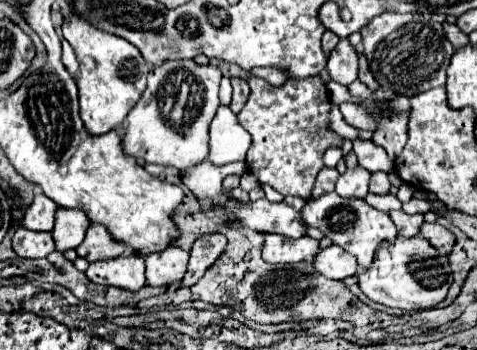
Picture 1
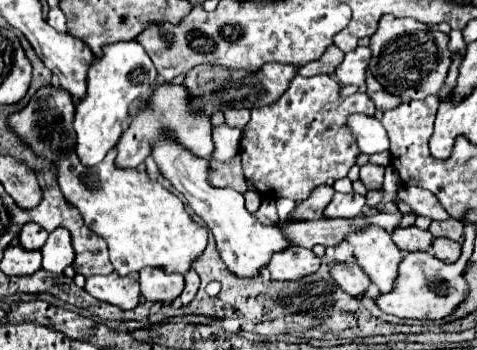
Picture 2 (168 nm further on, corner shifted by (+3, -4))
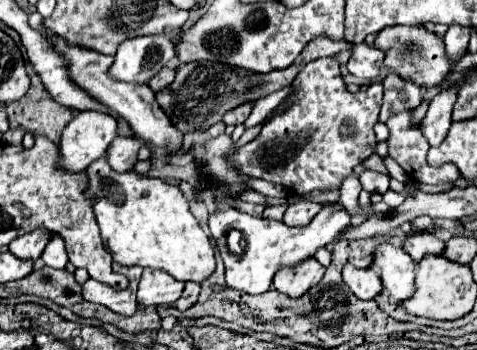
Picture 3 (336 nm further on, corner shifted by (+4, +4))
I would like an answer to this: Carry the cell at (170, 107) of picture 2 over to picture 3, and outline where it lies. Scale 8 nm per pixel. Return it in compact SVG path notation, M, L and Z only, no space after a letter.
M116 136L108 148L108 164L114 172L128 172L136 164L136 154L142 144L136 138Z

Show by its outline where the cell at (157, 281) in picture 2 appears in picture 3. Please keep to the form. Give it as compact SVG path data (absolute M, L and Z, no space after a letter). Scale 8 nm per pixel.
M144 268L138 286L138 302L144 306L172 306L184 292L184 284L178 284L170 274L162 270Z

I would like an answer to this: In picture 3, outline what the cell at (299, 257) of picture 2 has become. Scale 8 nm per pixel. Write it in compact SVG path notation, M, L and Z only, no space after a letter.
M306 260L306 264L298 264L298 268L282 268L278 276L274 276L272 288L290 296L300 298L312 286L316 286L324 276L324 266L316 260Z

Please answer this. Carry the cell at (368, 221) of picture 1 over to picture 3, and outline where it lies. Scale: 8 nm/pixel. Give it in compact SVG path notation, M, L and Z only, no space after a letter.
M380 244L376 248L376 258L374 266L380 272L382 284L394 302L404 302L408 300L416 286L414 286L414 276L416 276L416 264L410 260L410 256L392 244Z

